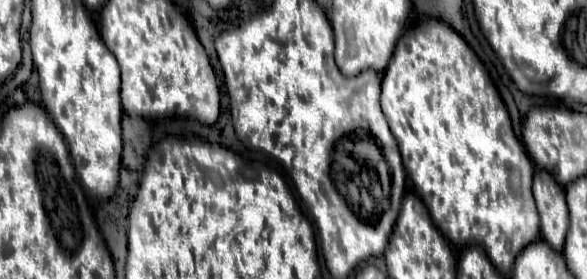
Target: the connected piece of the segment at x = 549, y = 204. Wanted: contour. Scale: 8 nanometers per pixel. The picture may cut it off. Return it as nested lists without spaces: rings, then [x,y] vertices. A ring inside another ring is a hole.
[[[540,168],[534,176],[534,200],[540,214],[542,238],[556,250],[562,252],[564,236],[568,230],[568,206],[564,200],[564,186],[556,178]]]

